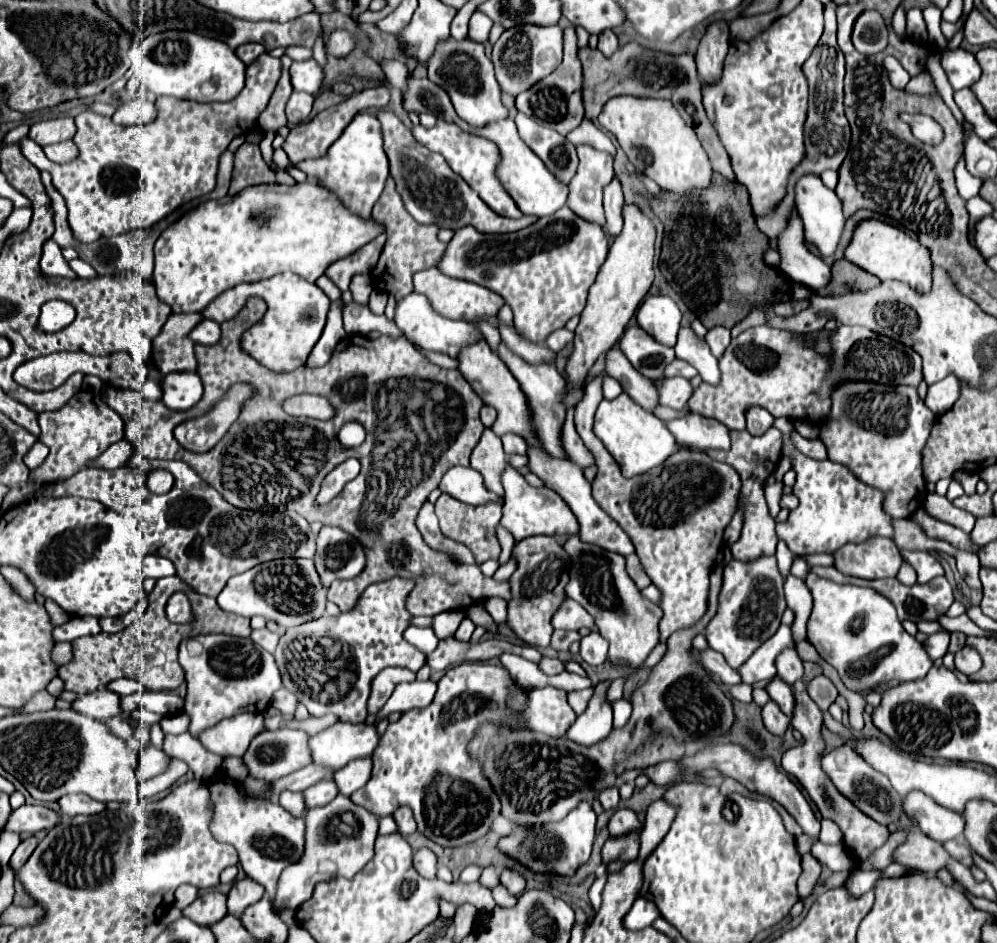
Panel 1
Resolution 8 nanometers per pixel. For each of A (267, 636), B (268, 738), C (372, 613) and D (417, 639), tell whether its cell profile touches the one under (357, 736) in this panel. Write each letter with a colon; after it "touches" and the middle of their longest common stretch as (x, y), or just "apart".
A: apart
B: touches (309, 750)
C: touches (352, 722)
D: apart

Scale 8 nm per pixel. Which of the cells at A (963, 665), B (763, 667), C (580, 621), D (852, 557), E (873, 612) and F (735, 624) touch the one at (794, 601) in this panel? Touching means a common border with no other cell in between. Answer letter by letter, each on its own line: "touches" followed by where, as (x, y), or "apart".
A: apart
B: touches (793, 633)
C: apart
D: apart
E: touches (811, 607)
F: touches (784, 593)

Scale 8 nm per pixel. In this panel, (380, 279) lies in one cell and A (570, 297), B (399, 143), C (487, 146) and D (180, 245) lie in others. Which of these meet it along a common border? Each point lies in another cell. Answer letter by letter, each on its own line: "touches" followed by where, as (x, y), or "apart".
A: touches (443, 255)
B: touches (407, 209)
C: apart
D: touches (379, 223)

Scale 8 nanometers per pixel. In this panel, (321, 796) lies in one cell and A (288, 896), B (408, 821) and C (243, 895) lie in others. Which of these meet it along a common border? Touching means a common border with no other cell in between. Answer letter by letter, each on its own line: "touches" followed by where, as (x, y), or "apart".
A: touches (324, 804)
B: apart
C: apart

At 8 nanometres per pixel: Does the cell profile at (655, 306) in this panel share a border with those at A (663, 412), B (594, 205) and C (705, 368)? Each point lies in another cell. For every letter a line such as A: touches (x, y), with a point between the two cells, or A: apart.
A: apart
B: apart
C: touches (676, 336)

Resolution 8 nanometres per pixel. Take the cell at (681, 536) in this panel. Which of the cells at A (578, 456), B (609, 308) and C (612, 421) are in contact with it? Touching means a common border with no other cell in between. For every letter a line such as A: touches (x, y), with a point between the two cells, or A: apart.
A: touches (582, 438)
B: touches (581, 395)
C: touches (614, 458)

